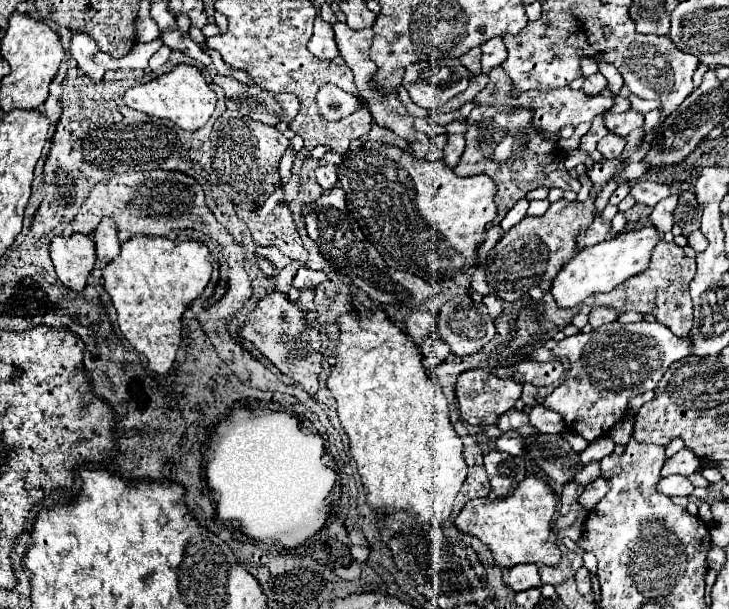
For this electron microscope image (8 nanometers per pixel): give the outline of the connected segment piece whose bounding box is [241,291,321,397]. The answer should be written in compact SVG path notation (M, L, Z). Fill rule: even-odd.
M273 291L263 297L257 309L251 313L249 323L241 329L241 335L255 345L283 375L291 377L299 383L311 397L315 397L319 389L319 373L321 373L321 339L315 329L305 325L303 311L287 299L287 295Z

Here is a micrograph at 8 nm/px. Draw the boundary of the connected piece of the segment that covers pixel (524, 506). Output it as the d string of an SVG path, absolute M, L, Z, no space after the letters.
M527 477L519 489L507 499L473 499L461 509L455 519L455 527L463 533L477 537L493 553L493 559L499 567L511 569L521 563L549 565L557 567L561 563L561 549L551 539L551 521L557 513L559 497L541 477Z

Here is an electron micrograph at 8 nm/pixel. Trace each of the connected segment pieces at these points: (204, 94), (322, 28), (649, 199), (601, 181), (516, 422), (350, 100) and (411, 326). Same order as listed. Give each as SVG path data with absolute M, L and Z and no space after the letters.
M177 65L173 67L173 71L163 73L153 81L131 87L125 91L123 99L131 109L151 113L155 117L171 119L173 123L177 123L181 129L187 131L195 131L203 127L215 109L215 91L207 85L201 71L191 65Z
M321 17L315 19L315 31L309 39L309 51L319 59L335 59L339 55L333 39L333 27L325 23Z
M639 181L631 187L631 197L635 197L639 203L655 207L661 199L669 197L669 187L655 181Z
M597 161L589 173L589 179L593 181L593 189L591 189L591 197L597 197L601 193L601 189L607 185L607 181L611 179L611 175L617 171L617 167L621 165L621 161Z
M511 409L505 417L501 417L499 423L497 423L497 427L499 427L503 433L509 431L509 429L515 429L515 431L521 433L523 437L529 437L529 435L537 435L537 433L539 433L535 427L531 427L529 415L523 413L523 411L517 411L517 409Z
M327 84L317 93L317 105L323 117L343 119L361 107L361 99L353 93L342 91L336 85Z
M425 311L425 313L413 313L407 317L407 333L415 339L415 343L421 343L425 337L429 337L437 329L437 315Z

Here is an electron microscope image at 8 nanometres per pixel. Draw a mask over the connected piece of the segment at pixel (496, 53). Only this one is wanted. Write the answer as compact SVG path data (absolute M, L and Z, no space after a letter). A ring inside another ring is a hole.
M493 37L491 41L483 43L481 49L483 49L483 59L481 59L483 73L489 73L493 67L499 67L507 59L507 49L501 37Z

